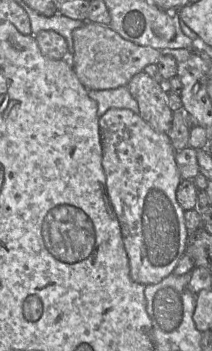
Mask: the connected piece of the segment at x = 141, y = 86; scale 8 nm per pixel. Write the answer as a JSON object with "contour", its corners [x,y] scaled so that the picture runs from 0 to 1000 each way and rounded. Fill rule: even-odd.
{"contour":[[[670,202],[623,219],[599,251],[651,293],[651,328],[726,370],[788,382],[807,365],[816,316],[792,299],[778,239],[736,234]]]}

